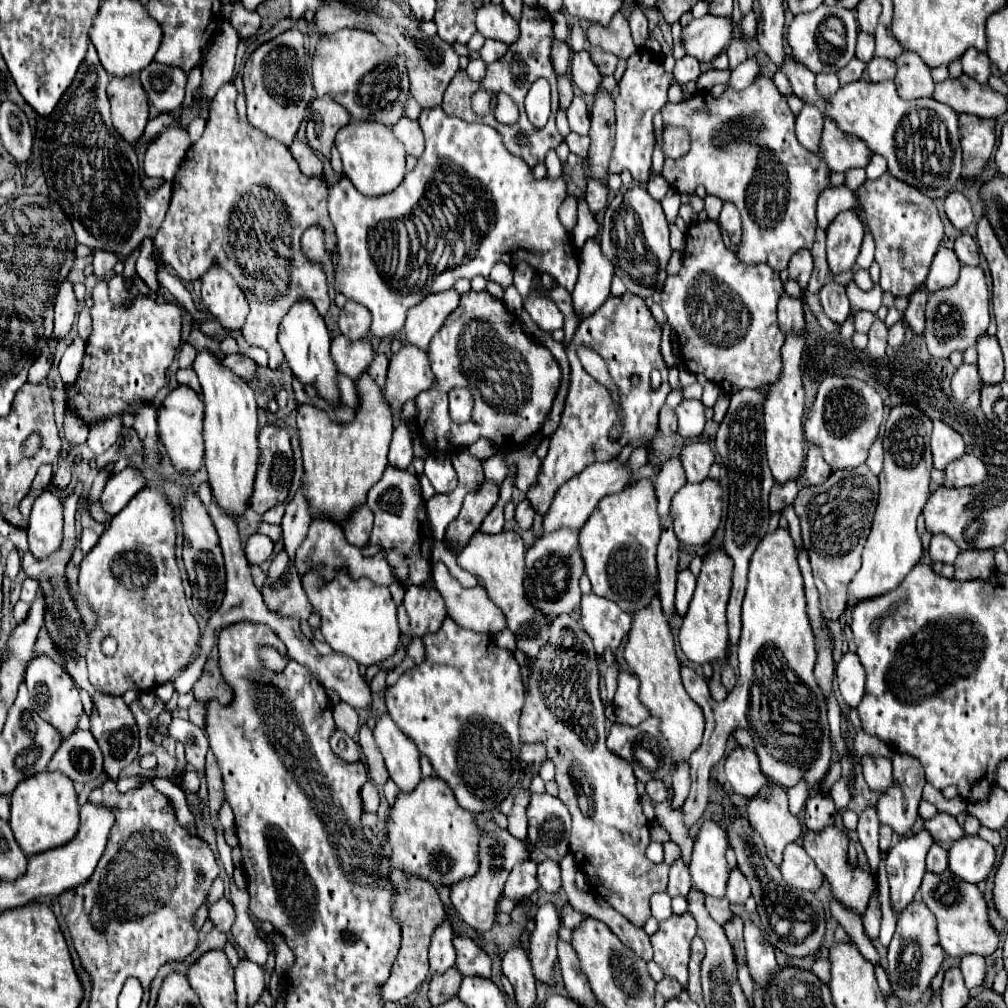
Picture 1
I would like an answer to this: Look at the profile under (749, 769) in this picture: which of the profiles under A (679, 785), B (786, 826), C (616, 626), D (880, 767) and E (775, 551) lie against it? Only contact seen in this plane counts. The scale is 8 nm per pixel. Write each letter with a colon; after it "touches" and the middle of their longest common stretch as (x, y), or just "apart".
A: apart
B: touches (760, 789)
C: apart
D: apart
E: touches (760, 766)

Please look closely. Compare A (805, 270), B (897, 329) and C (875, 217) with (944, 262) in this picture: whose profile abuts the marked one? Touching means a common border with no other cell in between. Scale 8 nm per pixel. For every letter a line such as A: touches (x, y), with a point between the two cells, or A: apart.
A: apart
B: apart
C: touches (930, 264)

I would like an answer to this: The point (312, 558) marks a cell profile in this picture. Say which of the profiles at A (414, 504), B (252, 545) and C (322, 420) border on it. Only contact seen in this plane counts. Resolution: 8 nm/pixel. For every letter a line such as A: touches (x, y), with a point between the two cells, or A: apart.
A: touches (390, 566)
B: apart
C: touches (326, 517)

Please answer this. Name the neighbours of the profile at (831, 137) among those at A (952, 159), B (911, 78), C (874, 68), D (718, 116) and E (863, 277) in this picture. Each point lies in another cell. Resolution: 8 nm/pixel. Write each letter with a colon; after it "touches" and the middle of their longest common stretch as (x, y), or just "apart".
A: touches (848, 133)
B: apart
C: apart
D: touches (823, 162)
E: apart

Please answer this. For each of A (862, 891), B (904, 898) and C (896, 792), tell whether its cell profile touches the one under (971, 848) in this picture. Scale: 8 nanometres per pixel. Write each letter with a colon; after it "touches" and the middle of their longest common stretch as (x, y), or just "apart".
A: apart
B: apart
C: apart

